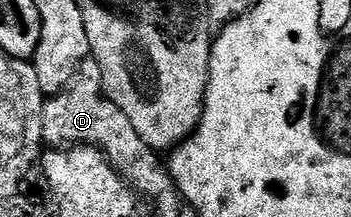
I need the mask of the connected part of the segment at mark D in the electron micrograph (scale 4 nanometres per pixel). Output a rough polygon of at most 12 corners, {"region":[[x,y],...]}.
{"region":[[89,56],[44,103],[52,148],[94,146],[141,195],[173,189],[161,155],[104,95]]}

